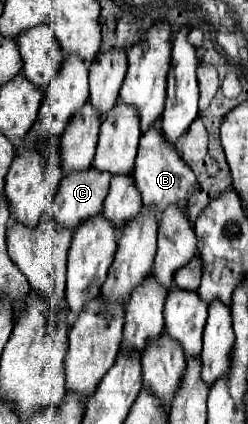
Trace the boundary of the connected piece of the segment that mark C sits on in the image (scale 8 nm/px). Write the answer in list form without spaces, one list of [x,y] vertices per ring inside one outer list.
[[[87,168],[85,172],[67,174],[51,204],[51,214],[65,228],[77,228],[85,218],[101,212],[109,190],[109,172]]]

